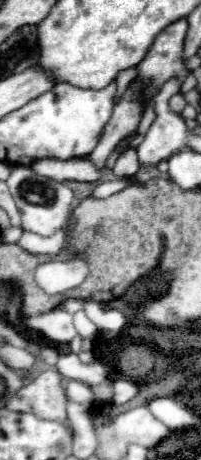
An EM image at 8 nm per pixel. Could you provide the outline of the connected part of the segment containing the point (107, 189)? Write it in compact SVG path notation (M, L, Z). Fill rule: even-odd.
M117 179L117 181L103 181L103 183L97 183L97 187L95 187L95 191L93 191L93 197L99 197L99 199L103 199L103 197L109 197L109 195L113 195L113 193L119 193L119 191L123 191L125 187L129 187L129 185L143 185L143 183L139 183L139 181L133 181L133 179Z

